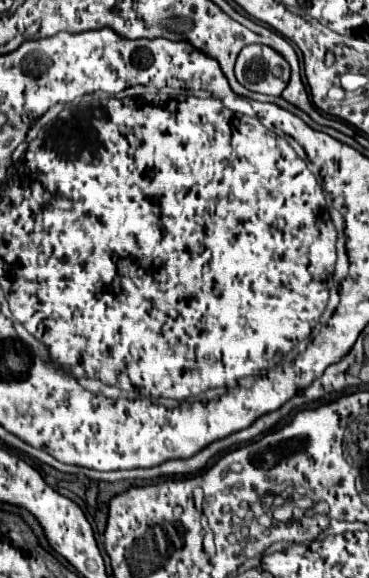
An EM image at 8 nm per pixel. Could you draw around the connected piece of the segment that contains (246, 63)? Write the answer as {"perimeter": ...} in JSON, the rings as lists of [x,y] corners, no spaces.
{"perimeter":[[[248,45],[236,59],[234,75],[248,91],[278,97],[290,79],[290,67],[282,55],[266,45]]]}

